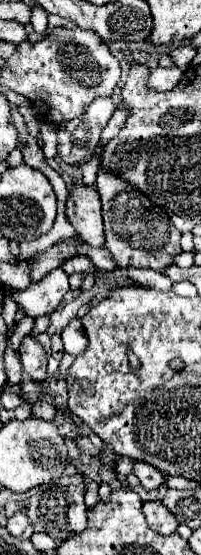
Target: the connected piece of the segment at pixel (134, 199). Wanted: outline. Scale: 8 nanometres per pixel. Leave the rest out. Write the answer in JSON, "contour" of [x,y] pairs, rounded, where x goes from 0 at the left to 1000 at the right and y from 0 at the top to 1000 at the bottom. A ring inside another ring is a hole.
{"contour":[[[592,191],[572,198],[562,213],[542,216],[542,227],[522,227],[522,234],[502,241],[502,274],[493,274],[493,299],[483,299],[483,346],[512,364],[512,400],[522,400],[522,432],[532,432],[522,443],[552,450],[562,468],[602,483],[662,479],[662,483],[801,486],[821,479],[851,479],[861,465],[900,454],[900,443],[891,443],[900,418],[831,396],[831,389],[811,382],[781,378],[781,371],[711,346],[692,346],[682,339],[632,332],[602,317],[542,310],[502,295],[522,259],[552,256],[592,241],[632,209],[642,209],[632,198],[612,191]]]}

